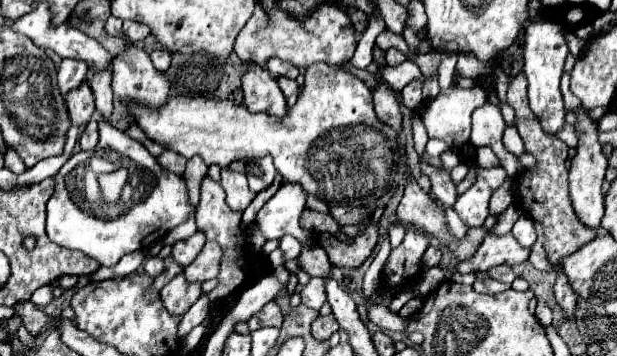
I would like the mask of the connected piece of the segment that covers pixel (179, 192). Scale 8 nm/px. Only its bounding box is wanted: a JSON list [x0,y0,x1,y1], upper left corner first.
[46,114,196,266]

